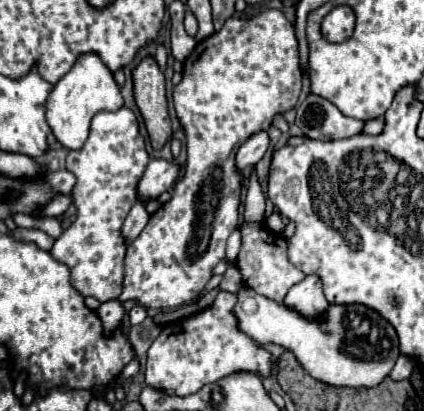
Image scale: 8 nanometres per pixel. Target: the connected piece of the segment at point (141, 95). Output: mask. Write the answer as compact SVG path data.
M143 58L133 70L133 94L145 120L151 146L163 148L171 136L169 104L165 96L165 74L153 58Z

